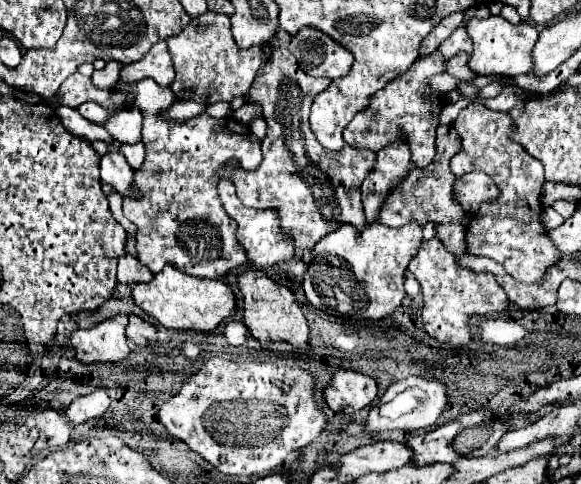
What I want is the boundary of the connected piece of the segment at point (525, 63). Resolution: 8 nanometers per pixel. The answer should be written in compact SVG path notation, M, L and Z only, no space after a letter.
M488 16L488 18L470 18L466 24L466 32L472 38L472 58L468 62L470 70L474 70L480 76L488 74L508 74L508 76L520 76L520 74L532 74L532 48L538 42L538 30L526 22L522 24L510 24L502 16Z

